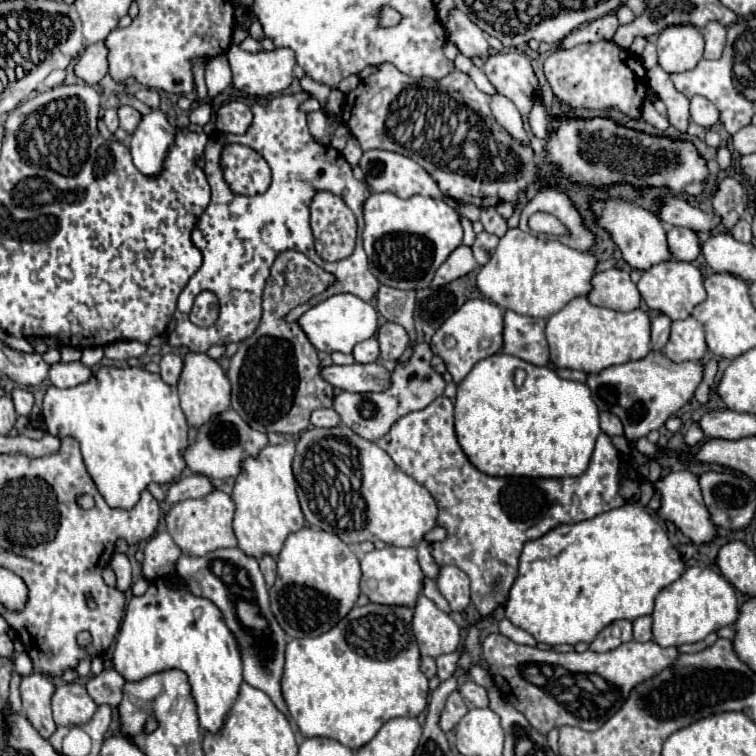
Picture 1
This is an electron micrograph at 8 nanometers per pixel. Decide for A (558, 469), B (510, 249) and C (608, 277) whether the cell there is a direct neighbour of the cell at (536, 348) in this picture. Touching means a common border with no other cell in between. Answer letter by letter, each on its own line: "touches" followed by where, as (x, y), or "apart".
A: touches (524, 360)
B: touches (526, 314)
C: apart

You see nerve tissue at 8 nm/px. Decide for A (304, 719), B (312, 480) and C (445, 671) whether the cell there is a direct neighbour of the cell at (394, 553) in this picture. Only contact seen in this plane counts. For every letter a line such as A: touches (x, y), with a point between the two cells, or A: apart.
A: touches (391, 605)
B: touches (404, 547)
C: apart

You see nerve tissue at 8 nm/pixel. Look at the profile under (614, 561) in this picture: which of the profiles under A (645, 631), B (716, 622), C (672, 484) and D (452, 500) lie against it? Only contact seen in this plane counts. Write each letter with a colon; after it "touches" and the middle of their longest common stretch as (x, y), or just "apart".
A: touches (641, 616)
B: touches (665, 587)
C: touches (657, 517)
D: touches (545, 534)

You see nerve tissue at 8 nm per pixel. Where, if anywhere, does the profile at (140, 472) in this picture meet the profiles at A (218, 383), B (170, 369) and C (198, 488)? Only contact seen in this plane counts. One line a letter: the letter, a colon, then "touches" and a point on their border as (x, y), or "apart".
A: touches (181, 407)
B: touches (165, 381)
C: touches (176, 480)

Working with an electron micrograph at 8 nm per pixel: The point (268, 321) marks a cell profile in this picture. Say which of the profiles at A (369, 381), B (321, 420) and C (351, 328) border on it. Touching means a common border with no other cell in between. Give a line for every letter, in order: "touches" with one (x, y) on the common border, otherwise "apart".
A: touches (325, 379)
B: touches (315, 410)
C: touches (307, 336)

